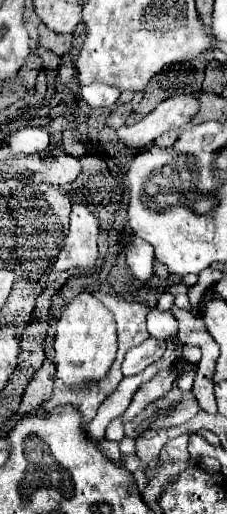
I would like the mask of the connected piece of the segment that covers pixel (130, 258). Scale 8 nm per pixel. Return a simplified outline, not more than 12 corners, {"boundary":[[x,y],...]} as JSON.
{"boundary":[[132,239],[126,263],[134,277],[148,281],[154,263],[152,245]]}

